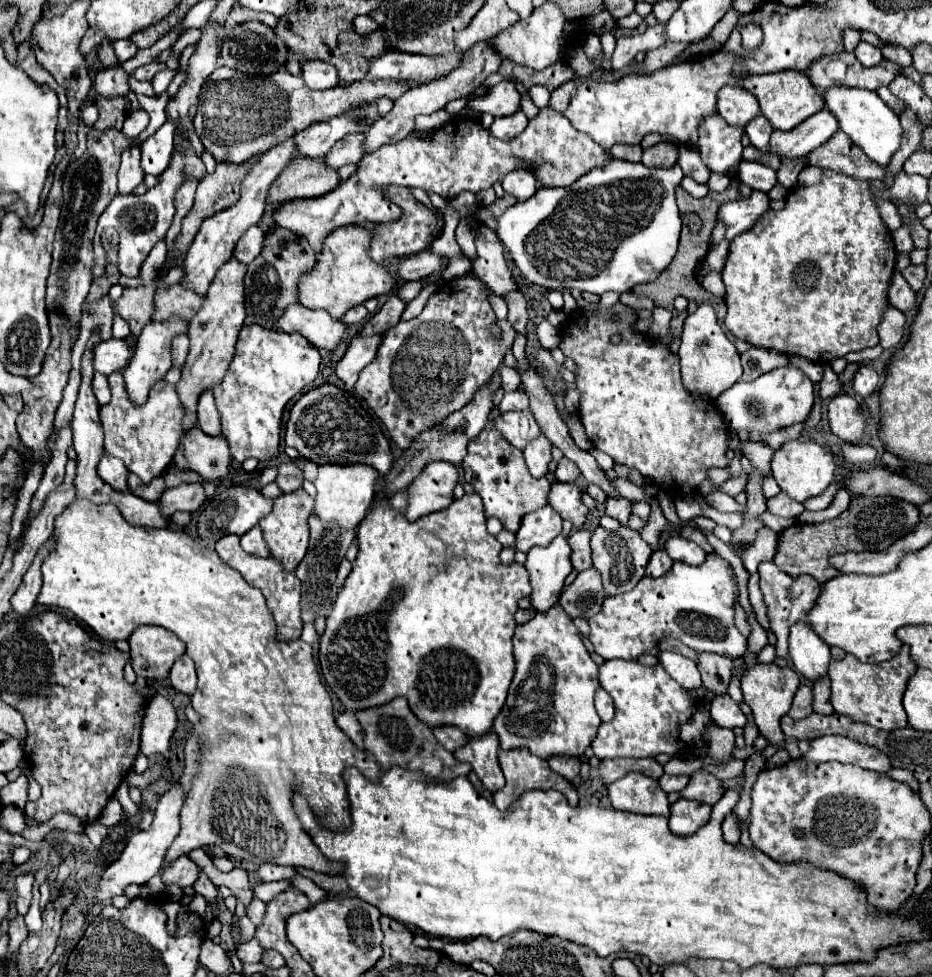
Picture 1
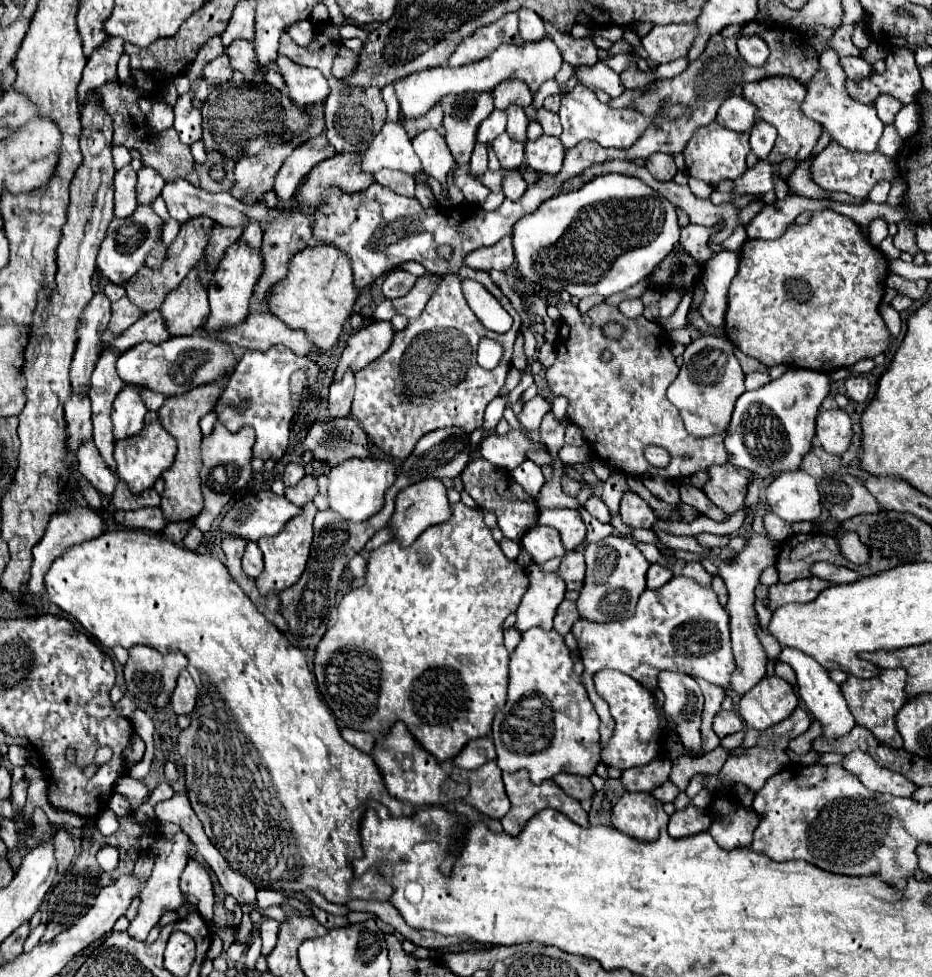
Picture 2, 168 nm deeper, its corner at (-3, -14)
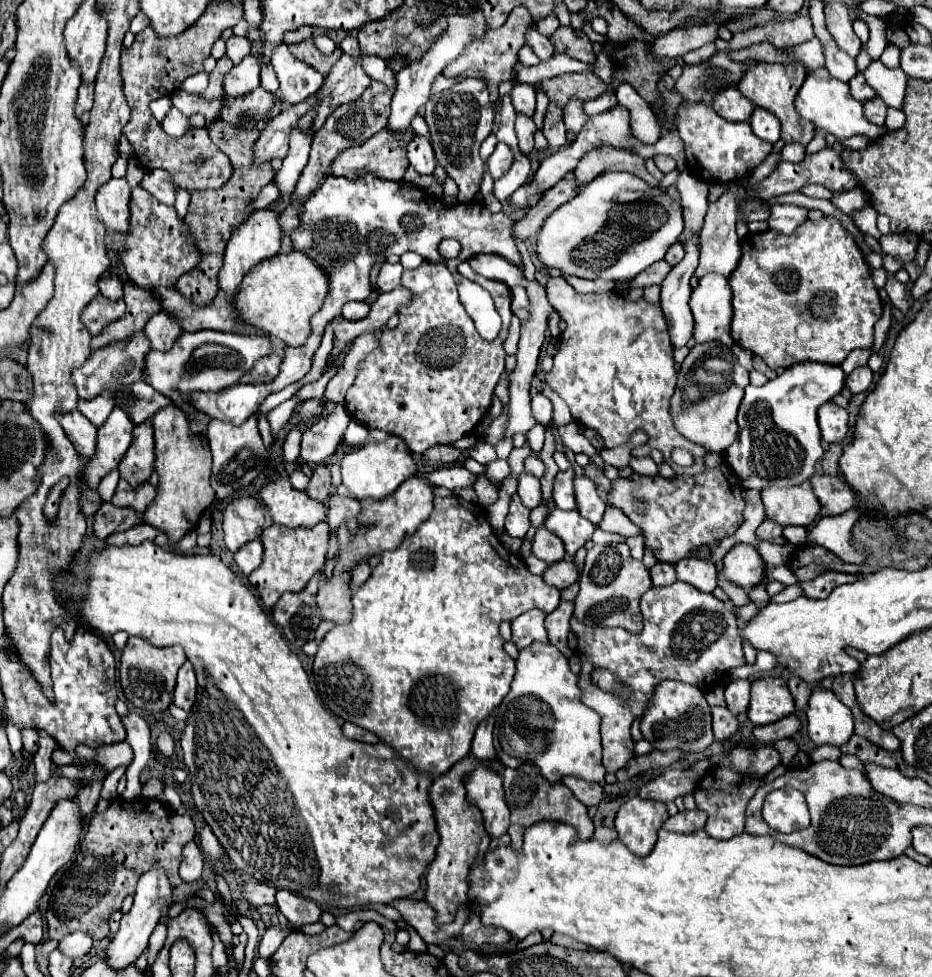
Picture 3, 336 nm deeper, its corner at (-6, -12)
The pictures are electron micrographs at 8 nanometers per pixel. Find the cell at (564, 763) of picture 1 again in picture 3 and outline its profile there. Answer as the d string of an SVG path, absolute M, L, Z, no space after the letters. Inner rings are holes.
M566 776L566 778L562 778L562 782L586 806L596 806L602 800L602 786L596 782L586 782L586 780L580 780L574 776Z

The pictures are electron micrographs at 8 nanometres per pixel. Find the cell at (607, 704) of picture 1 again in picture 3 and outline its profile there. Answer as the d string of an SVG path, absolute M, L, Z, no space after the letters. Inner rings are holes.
M674 582L662 588L650 588L642 596L642 618L644 628L638 634L626 632L624 628L602 628L586 626L572 618L572 632L578 636L578 656L582 662L580 688L586 706L594 708L602 718L602 748L606 772L620 770L634 756L634 742L630 738L630 726L636 716L644 714L648 702L654 696L654 688L670 678L688 684L696 684L706 690L722 674L736 666L744 666L742 642L736 628L736 616L726 608L724 602L712 594L700 592L686 582ZM602 666L620 676L632 692L632 702L626 706L617 696L605 693L590 682L592 668Z

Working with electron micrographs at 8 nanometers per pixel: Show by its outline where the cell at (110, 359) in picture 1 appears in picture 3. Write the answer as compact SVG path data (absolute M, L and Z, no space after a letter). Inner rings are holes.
M204 330L204 332L182 332L182 336L176 340L176 344L168 350L168 352L160 352L160 350L150 350L146 354L144 360L144 382L150 384L154 390L158 390L160 394L172 398L178 394L186 394L192 390L200 390L200 392L210 392L210 390L222 390L228 388L232 384L236 384L240 380L240 376L244 372L248 372L252 368L252 364L260 358L266 356L272 350L270 340L264 336L240 336L236 332L218 332L218 330ZM206 344L206 356L204 358L196 358L196 350L200 346Z

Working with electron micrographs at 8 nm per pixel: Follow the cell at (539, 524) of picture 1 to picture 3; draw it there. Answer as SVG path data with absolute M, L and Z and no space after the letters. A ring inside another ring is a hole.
M544 526L536 530L536 536L532 540L532 554L548 564L554 564L566 556L562 540L554 532L546 530Z

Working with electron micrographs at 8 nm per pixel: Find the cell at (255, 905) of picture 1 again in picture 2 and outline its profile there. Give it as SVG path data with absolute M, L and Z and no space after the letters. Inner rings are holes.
M269 918L263 920L261 930L259 930L261 940L263 940L263 956L271 954L271 950L275 948L275 944L277 944L277 932L279 932L279 922L269 920Z

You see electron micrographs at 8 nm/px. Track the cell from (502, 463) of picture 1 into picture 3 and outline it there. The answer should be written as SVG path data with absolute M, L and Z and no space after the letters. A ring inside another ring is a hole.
M518 494L510 500L510 512L506 516L506 532L516 538L524 538L530 528L530 508L526 508Z

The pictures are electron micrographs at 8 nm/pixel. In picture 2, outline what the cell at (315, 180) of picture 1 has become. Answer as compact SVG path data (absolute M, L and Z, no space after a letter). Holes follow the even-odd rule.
M343 152L319 162L299 194L299 202L307 206L321 204L323 188L337 186L343 192L361 192L373 184L373 174L361 170L361 152Z

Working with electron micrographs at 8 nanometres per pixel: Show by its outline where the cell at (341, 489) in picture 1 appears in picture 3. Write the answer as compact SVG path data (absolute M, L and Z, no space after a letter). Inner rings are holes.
M392 436L386 442L380 444L364 444L362 448L356 448L352 452L348 452L342 462L342 484L350 490L350 494L362 502L366 498L372 500L382 500L386 496L390 496L392 492L396 492L396 488L416 472L416 464L412 460L412 454L408 450L408 446Z

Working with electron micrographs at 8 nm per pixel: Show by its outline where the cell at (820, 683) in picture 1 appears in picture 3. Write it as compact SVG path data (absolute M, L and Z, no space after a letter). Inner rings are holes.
M780 740L774 744L774 748L780 752L780 758L782 758L782 764L784 766L790 766L792 758L798 754L798 742L796 740Z

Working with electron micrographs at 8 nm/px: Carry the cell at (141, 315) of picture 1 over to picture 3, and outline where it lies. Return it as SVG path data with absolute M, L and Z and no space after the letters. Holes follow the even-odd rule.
M96 296L88 308L82 312L82 320L84 324L88 326L90 334L92 336L98 336L102 334L102 330L110 324L110 322L116 322L120 320L122 316L126 314L126 304L124 300L116 300L116 302L108 302L104 296Z

